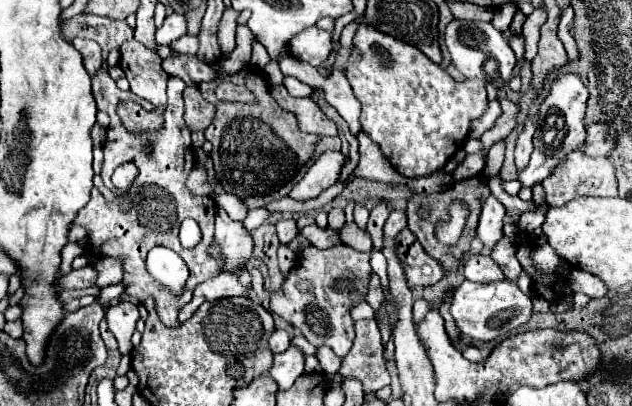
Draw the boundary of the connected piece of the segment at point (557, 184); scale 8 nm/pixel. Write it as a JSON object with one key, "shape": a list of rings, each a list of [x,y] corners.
{"shape":[[[574,151],[568,153],[562,163],[556,165],[554,173],[550,177],[546,177],[546,181],[542,181],[544,189],[546,189],[546,199],[548,205],[566,205],[568,201],[572,201],[574,197],[580,195],[596,195],[596,197],[616,197],[616,173],[614,173],[614,165],[610,163],[608,157],[588,157],[582,151]]]}

